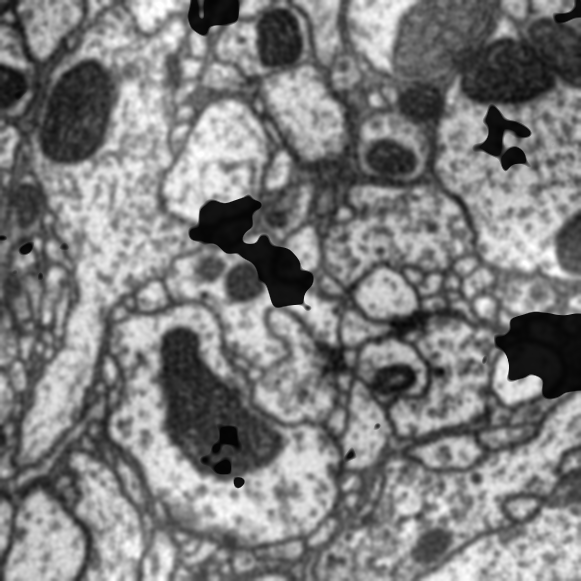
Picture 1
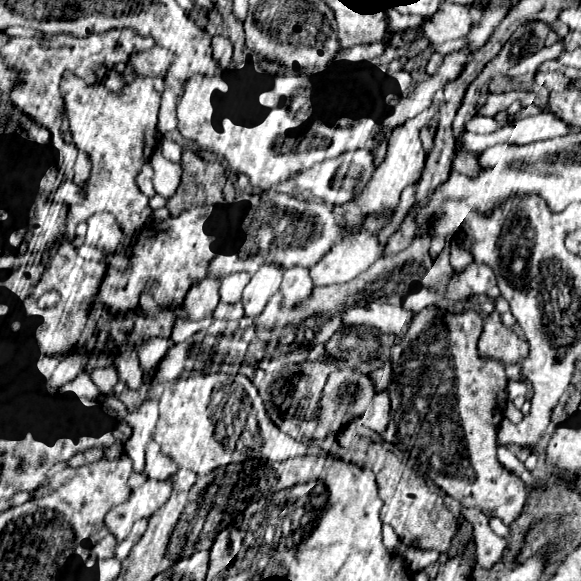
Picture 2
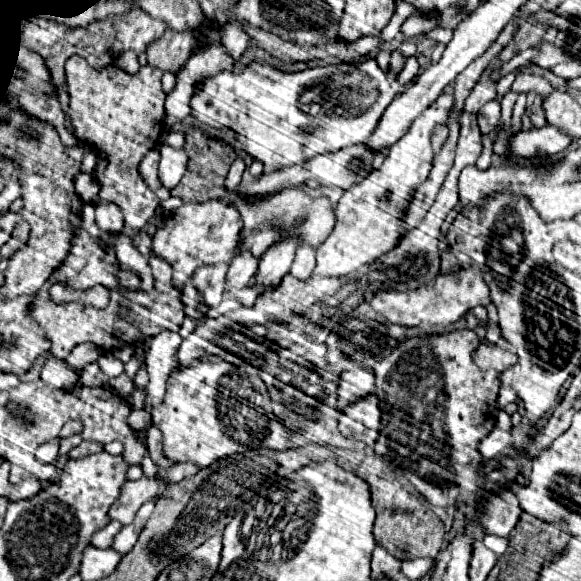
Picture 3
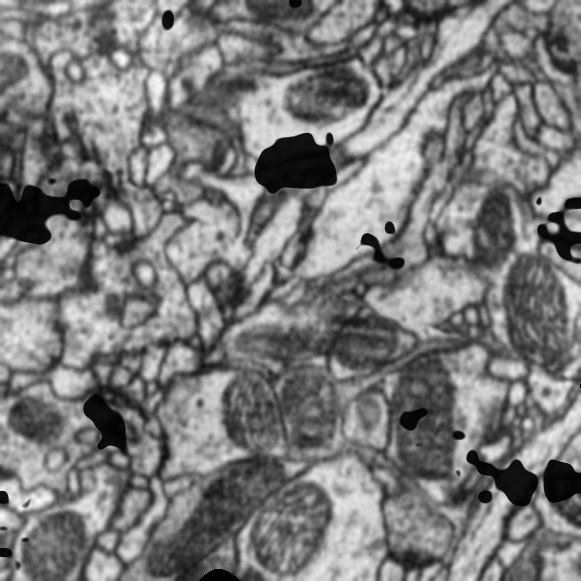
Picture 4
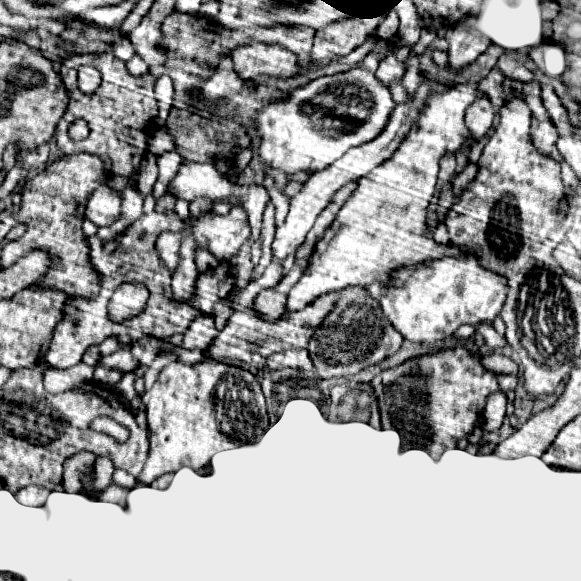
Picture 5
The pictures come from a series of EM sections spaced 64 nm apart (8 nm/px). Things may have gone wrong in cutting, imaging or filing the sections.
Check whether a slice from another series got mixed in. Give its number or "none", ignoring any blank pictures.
1

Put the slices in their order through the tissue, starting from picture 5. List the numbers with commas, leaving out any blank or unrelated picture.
5, 4, 3, 2

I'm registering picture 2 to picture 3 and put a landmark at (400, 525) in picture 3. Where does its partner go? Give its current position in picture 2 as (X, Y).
(409, 513)

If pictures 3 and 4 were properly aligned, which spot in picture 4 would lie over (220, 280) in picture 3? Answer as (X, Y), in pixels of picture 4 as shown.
(231, 286)

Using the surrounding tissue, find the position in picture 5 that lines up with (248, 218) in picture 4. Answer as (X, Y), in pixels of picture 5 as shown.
(259, 224)

